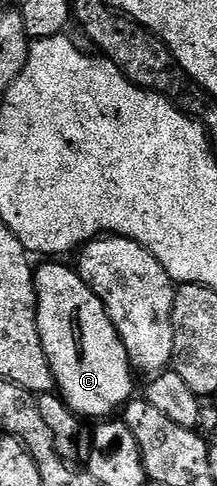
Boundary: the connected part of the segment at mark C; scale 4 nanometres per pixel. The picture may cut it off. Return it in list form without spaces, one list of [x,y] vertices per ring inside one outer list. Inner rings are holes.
[[[46,261],[34,273],[34,291],[38,294],[38,332],[50,372],[54,378],[57,394],[73,409],[79,417],[87,415],[90,421],[102,421],[114,410],[125,408],[134,391],[136,372],[128,357],[128,349],[124,349],[124,341],[120,341],[120,333],[116,333],[116,325],[108,317],[100,297],[92,293],[92,289],[73,266],[65,267],[62,261]]]

